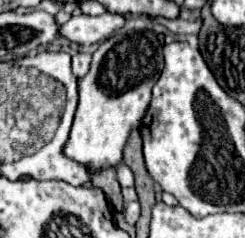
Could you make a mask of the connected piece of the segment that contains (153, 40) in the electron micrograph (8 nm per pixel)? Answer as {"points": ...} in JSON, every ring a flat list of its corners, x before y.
{"points":[[130,31,126,35,112,35,102,41,92,53,92,65,84,79,78,81,80,103,74,115,70,139,64,155,88,165,92,173,122,161,122,149,132,129,136,129,148,109,150,91,164,67,162,43,158,37,144,31]]}

